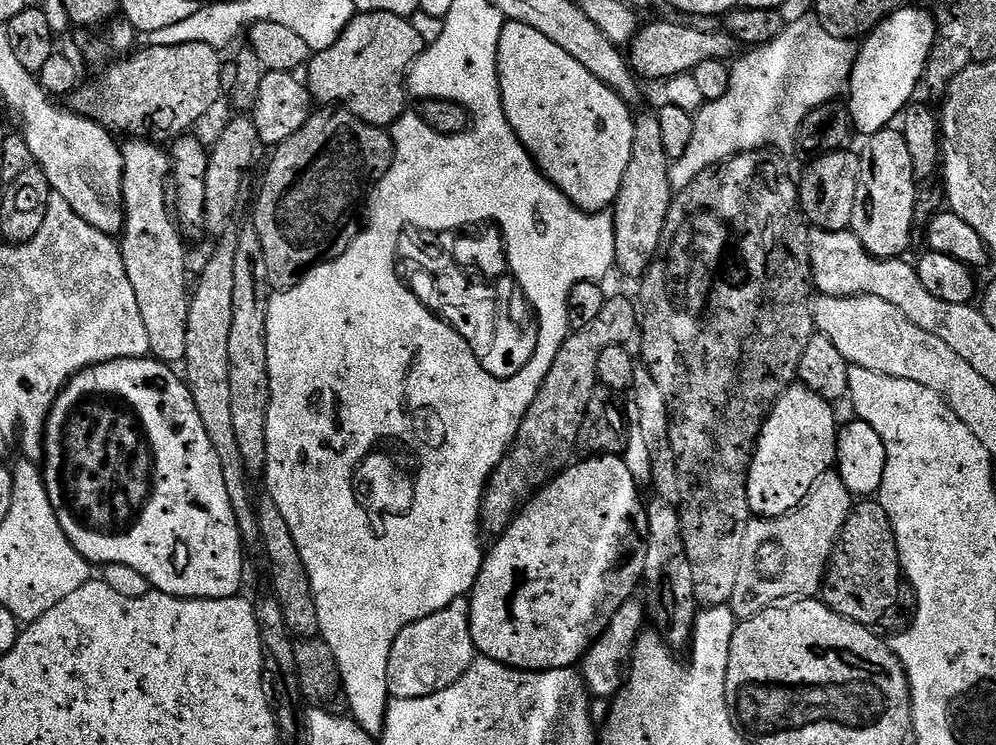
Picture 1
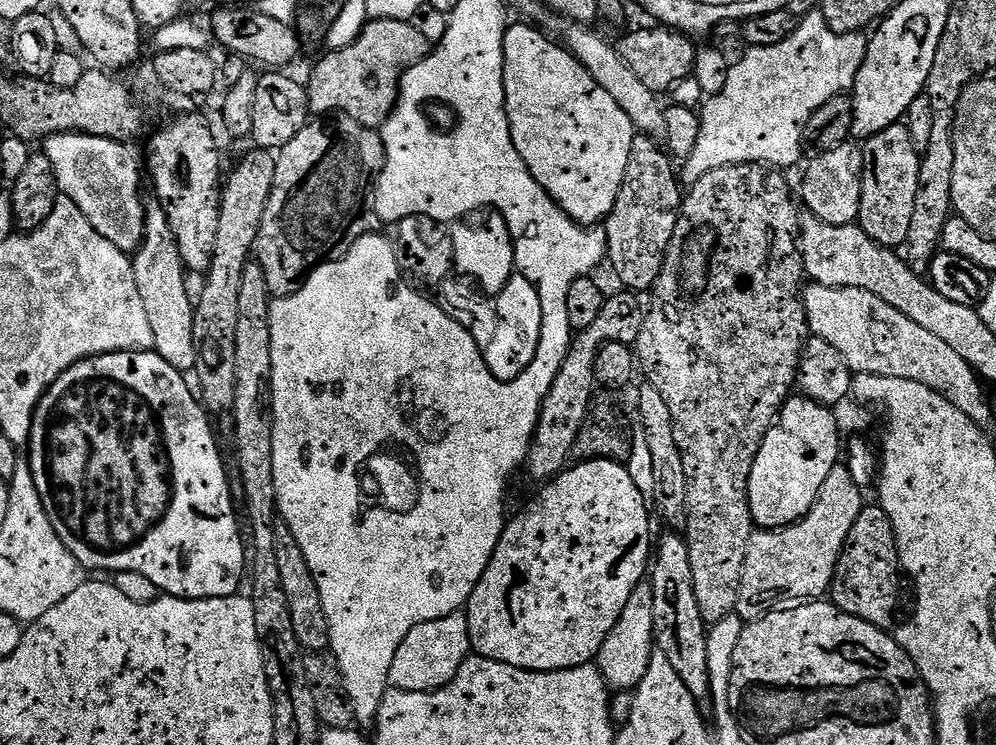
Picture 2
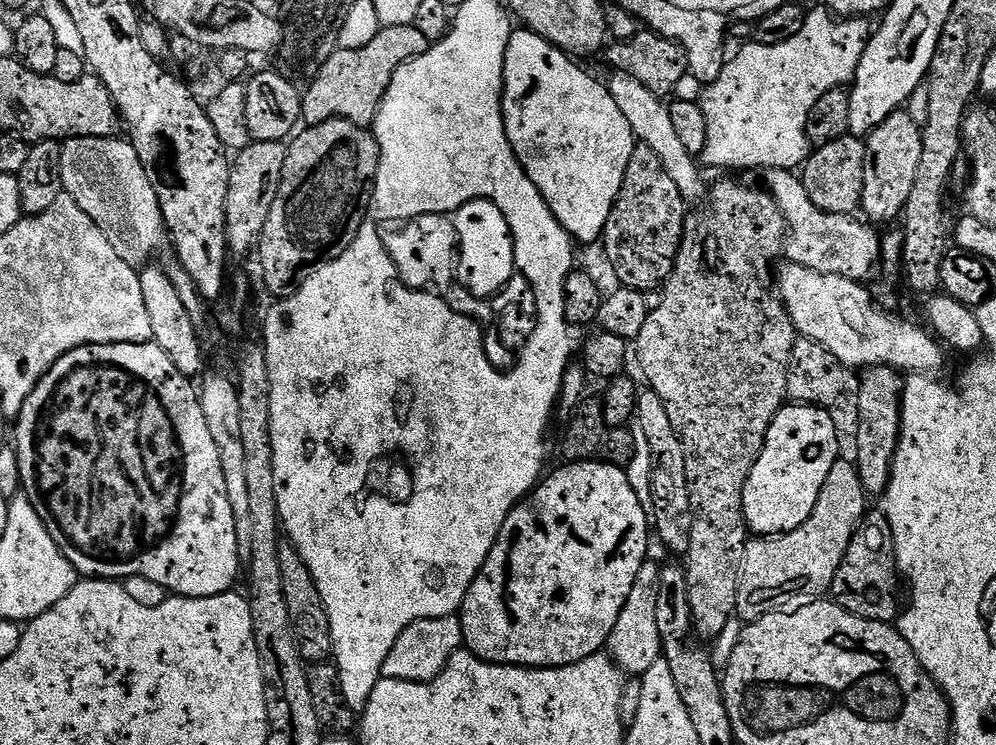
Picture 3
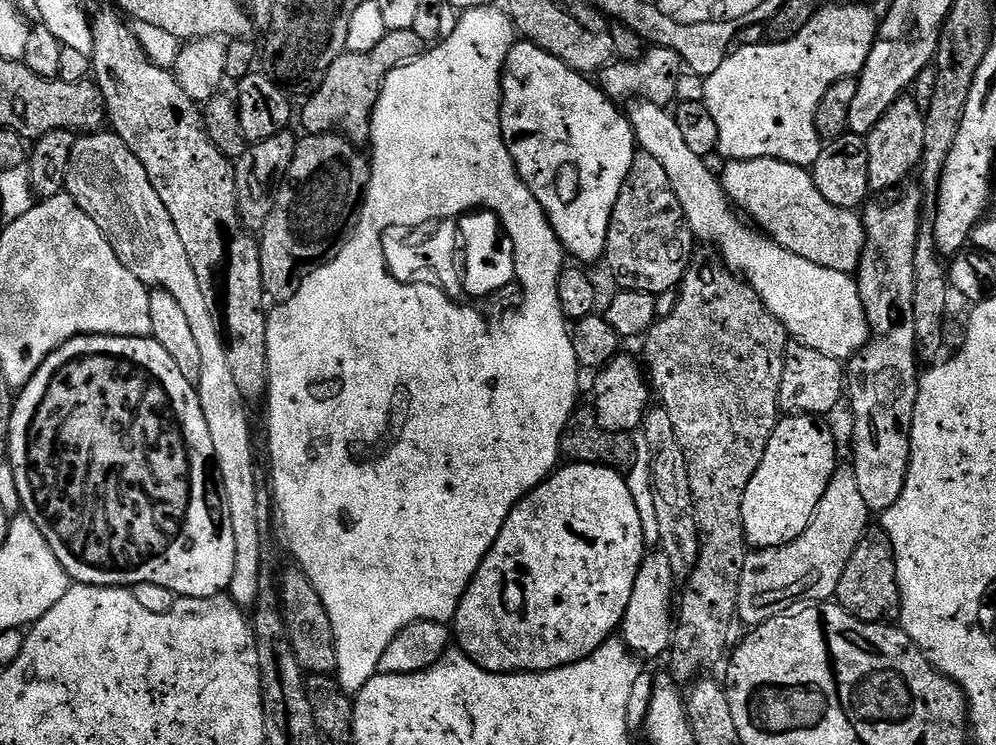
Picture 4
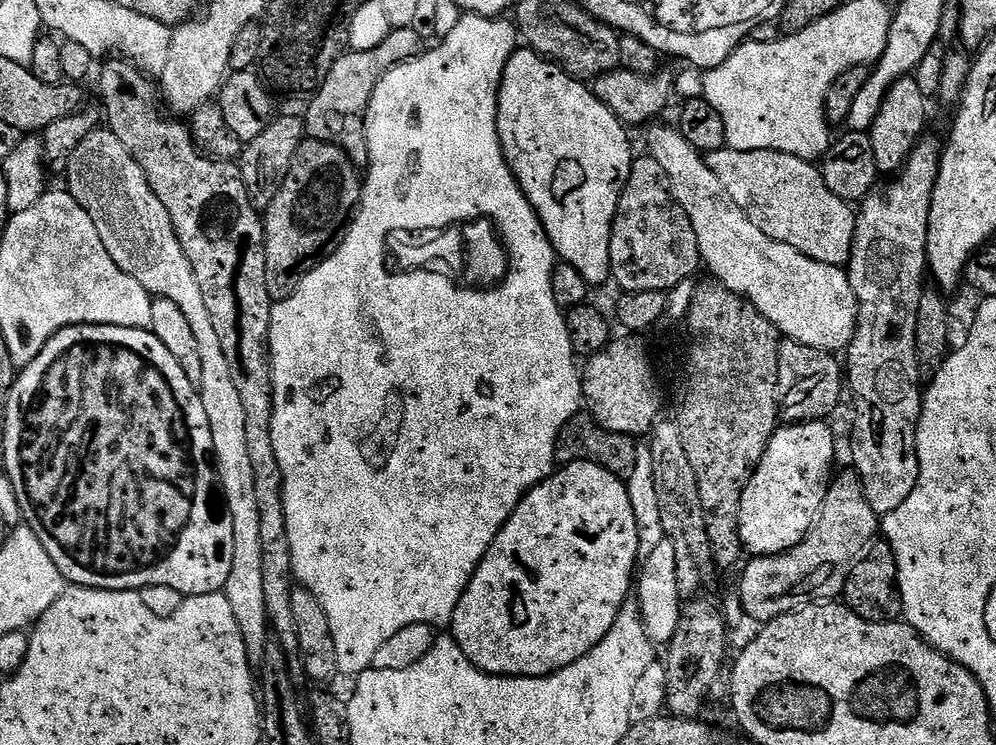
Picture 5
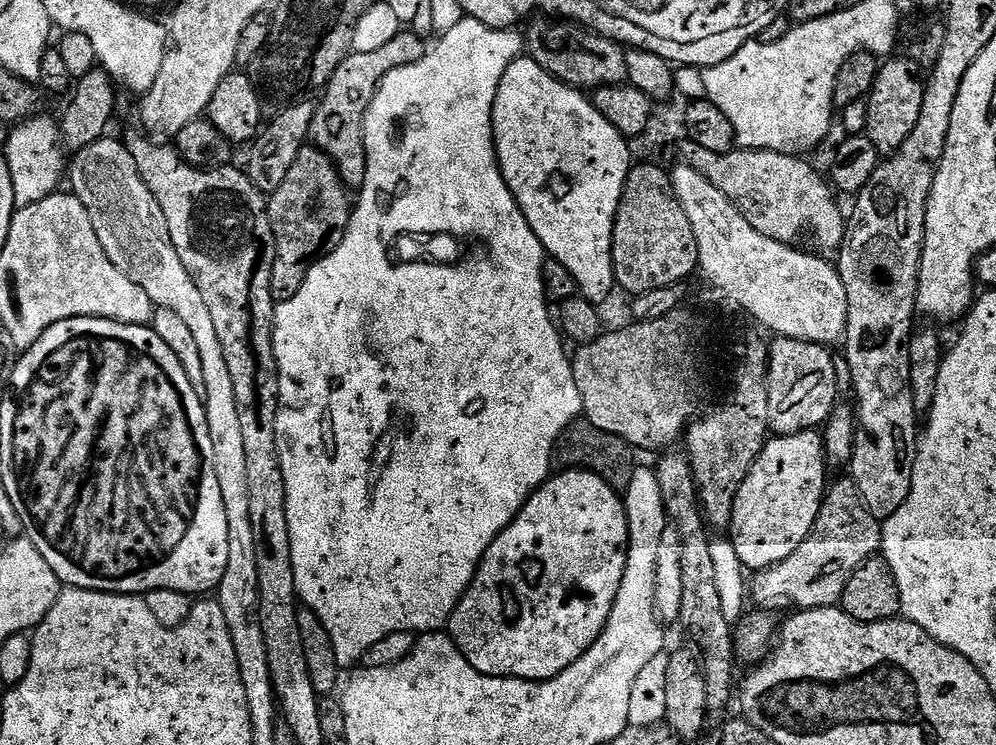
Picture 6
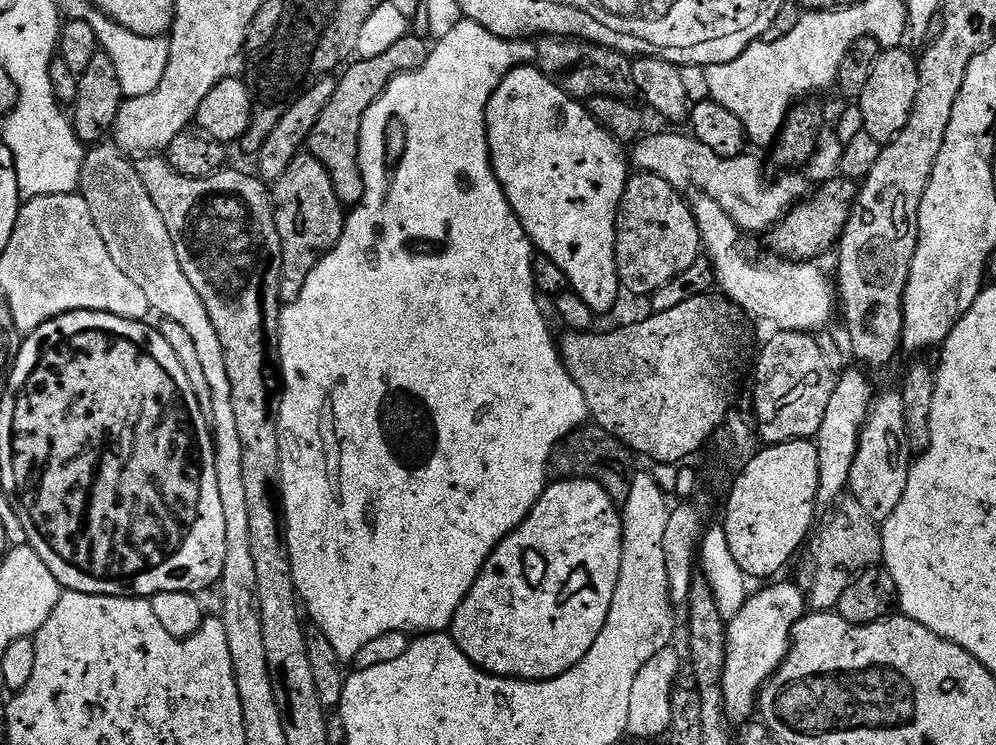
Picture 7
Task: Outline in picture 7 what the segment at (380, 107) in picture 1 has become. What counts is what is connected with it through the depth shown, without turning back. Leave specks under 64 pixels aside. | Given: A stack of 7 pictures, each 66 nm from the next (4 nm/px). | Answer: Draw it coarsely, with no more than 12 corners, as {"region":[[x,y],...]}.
{"region":[[409,34],[343,69],[306,151],[345,209],[366,194],[366,110],[395,76],[428,61]]}

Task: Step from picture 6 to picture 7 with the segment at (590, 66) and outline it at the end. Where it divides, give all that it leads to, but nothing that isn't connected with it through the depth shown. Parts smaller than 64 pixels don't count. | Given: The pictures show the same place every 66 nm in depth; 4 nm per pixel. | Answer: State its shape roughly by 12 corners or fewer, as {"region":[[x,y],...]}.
{"region":[[542,36],[535,63],[568,96],[627,100],[632,60]]}

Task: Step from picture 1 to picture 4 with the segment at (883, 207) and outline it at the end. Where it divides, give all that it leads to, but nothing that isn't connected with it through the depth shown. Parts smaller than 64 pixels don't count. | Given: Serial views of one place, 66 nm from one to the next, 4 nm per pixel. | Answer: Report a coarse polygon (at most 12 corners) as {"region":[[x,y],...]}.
{"region":[[899,96],[868,133],[869,189],[917,171],[925,109]]}

